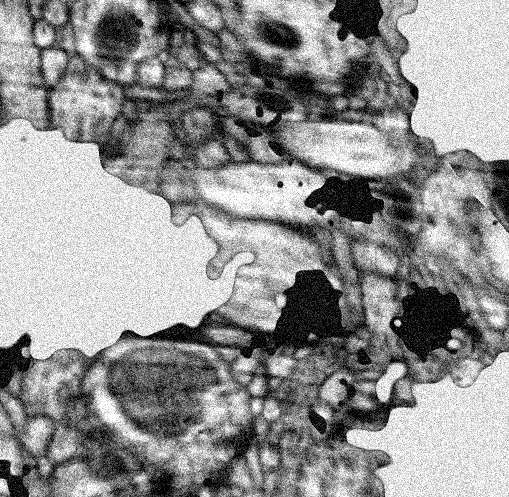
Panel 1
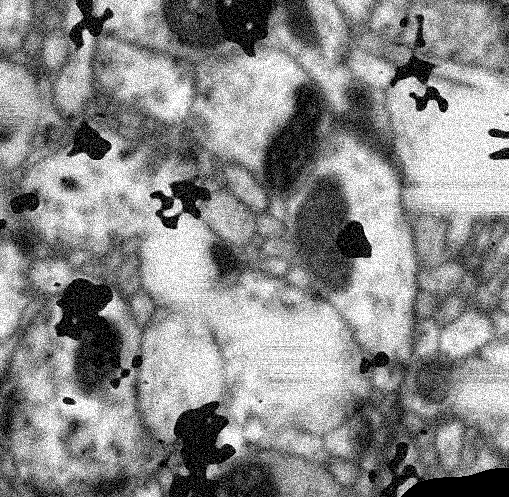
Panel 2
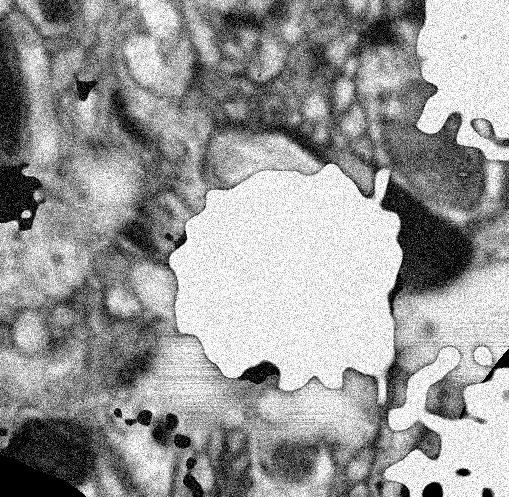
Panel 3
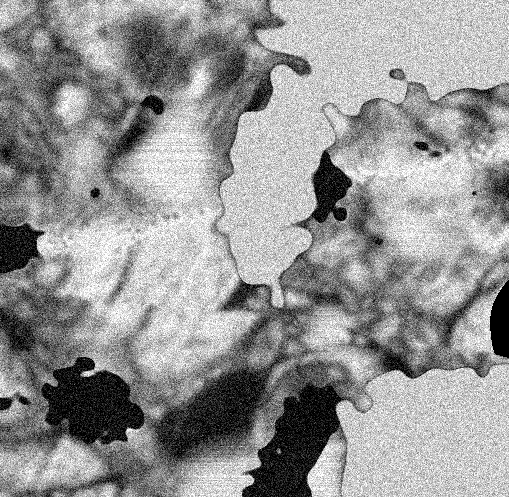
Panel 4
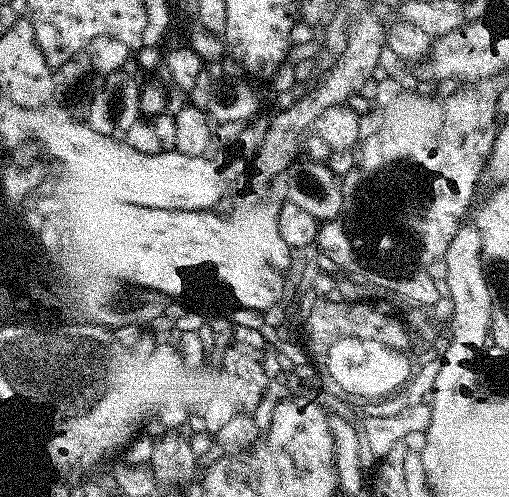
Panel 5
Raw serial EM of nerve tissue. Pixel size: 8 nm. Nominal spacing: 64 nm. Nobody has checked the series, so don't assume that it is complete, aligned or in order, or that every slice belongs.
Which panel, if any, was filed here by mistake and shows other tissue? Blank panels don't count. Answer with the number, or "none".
2

